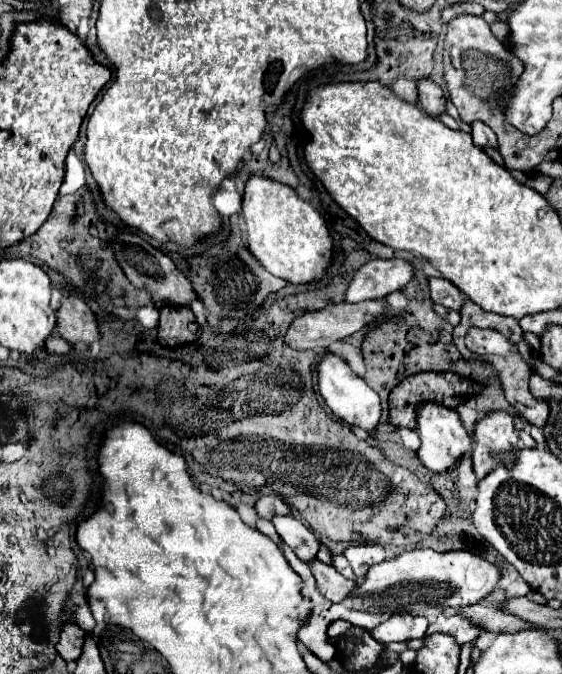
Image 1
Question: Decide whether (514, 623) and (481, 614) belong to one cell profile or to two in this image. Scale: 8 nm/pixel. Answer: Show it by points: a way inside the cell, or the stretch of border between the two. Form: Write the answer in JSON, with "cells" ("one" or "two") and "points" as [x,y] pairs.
{"cells":"one","points":[[498,622]]}

